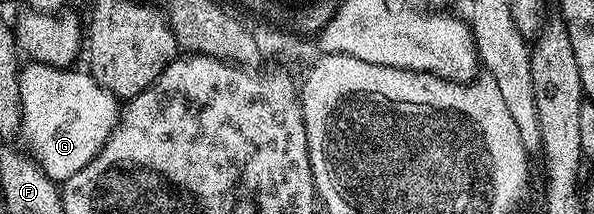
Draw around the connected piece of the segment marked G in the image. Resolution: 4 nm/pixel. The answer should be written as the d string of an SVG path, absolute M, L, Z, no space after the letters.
M29 61L20 72L20 107L22 108L22 138L25 138L27 149L33 158L40 163L40 166L48 175L58 184L63 184L66 180L70 180L70 176L74 176L74 172L78 172L81 168L86 168L86 164L90 164L90 160L94 160L94 156L98 156L98 152L102 152L102 148L106 144L106 140L111 136L120 121L121 103L108 91L105 86L98 84L91 76L91 73L85 72L83 69L77 68L61 68L59 66L47 66L45 62Z

